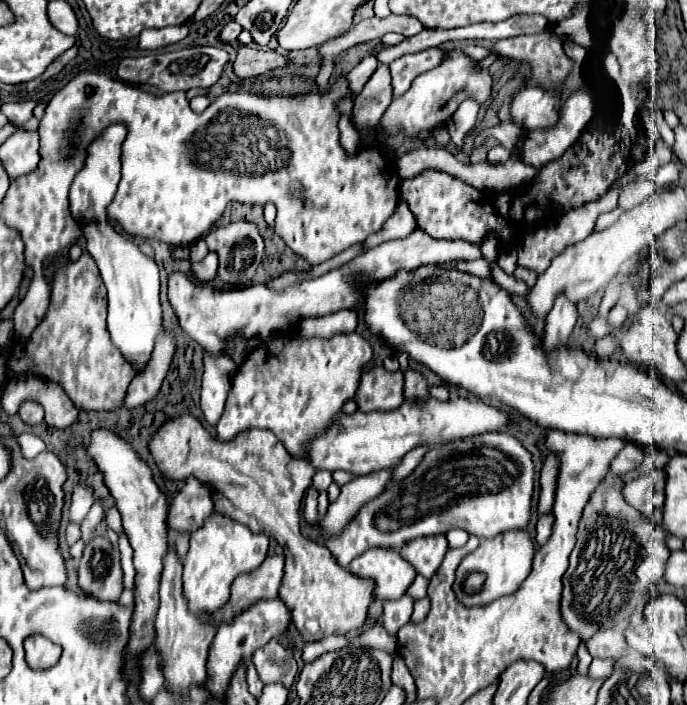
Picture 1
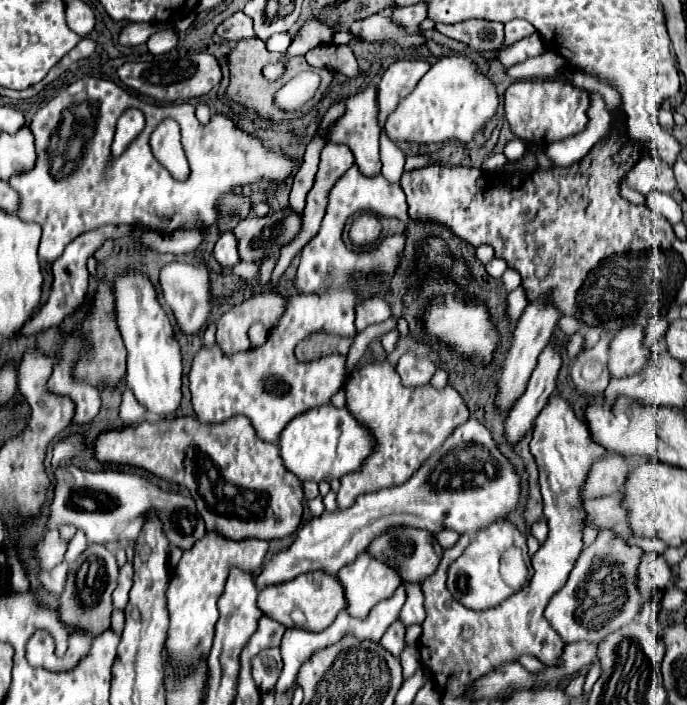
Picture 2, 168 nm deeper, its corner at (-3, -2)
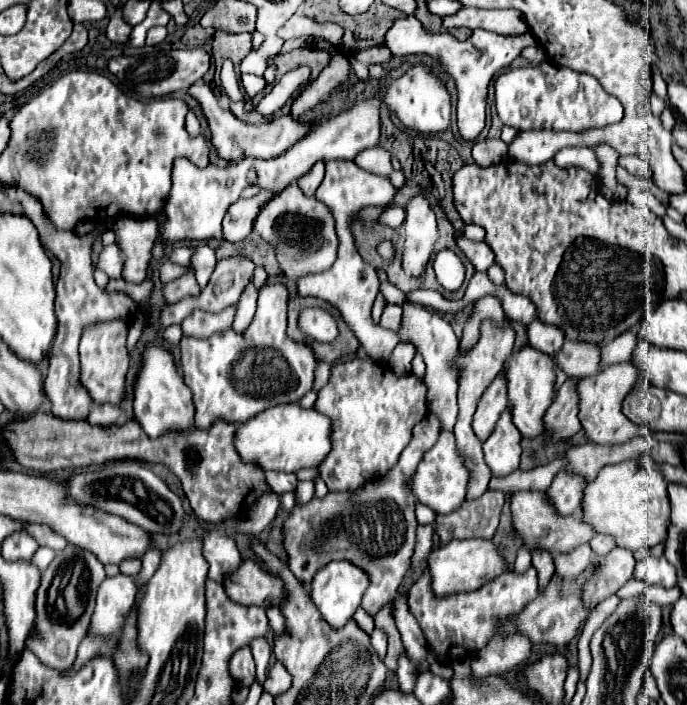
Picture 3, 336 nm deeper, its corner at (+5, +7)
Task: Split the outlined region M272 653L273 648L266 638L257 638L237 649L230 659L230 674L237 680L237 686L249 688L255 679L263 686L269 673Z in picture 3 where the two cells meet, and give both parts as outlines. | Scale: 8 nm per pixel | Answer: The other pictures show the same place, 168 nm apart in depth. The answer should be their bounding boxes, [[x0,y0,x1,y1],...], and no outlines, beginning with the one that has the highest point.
[[249,638,273,686],[230,646,255,687]]

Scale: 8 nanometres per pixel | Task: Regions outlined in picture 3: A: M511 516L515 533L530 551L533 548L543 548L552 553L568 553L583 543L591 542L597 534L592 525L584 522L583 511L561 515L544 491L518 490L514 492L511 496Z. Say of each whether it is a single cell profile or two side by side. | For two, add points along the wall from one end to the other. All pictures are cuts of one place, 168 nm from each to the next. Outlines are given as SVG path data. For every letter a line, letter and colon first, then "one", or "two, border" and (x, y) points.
A: one

